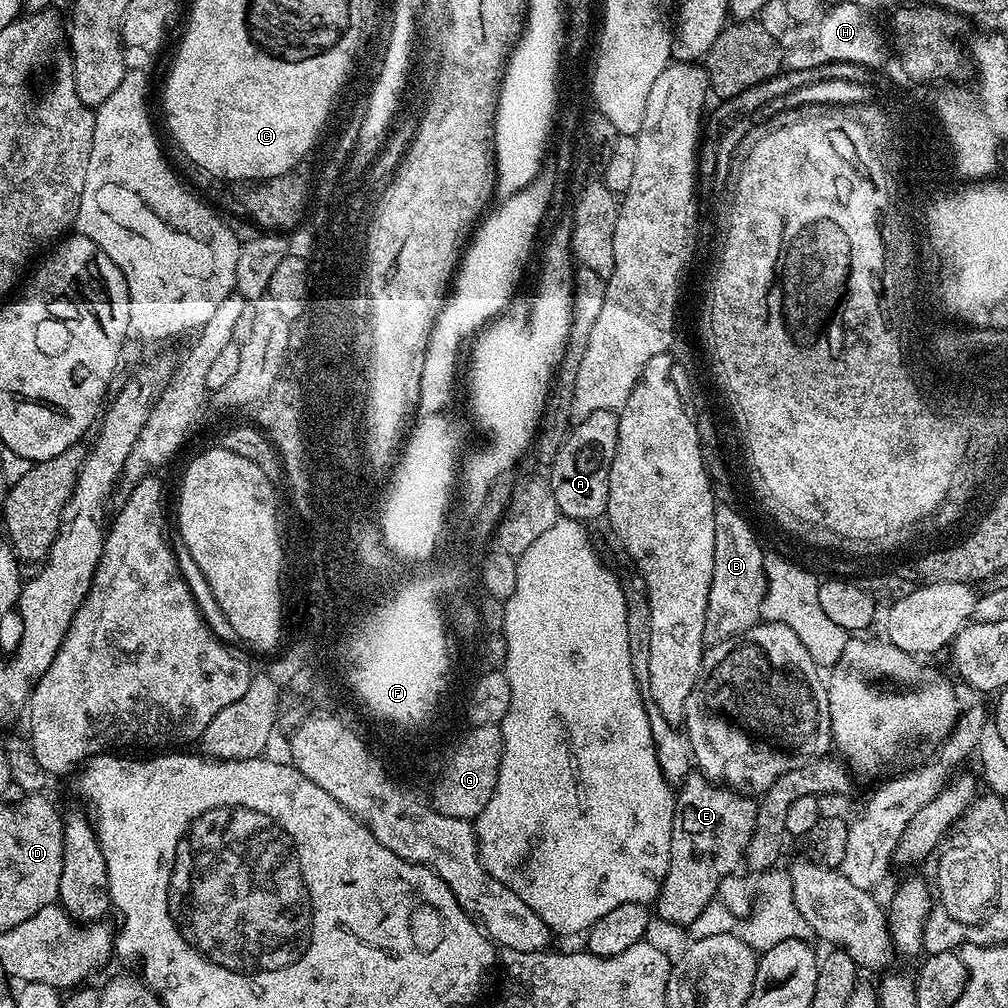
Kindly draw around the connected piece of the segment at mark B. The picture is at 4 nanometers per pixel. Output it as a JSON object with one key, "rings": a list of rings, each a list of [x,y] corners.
{"rings":[[[720,506],[714,514],[714,578],[710,582],[704,627],[705,637],[712,642],[728,640],[761,623],[760,611],[768,589],[765,549],[760,549],[755,530],[735,511],[739,512],[732,506]]]}

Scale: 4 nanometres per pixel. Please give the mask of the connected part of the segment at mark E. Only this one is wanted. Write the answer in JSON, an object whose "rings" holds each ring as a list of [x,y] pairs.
{"rings":[[[689,774],[679,785],[676,796],[676,817],[672,823],[670,838],[670,858],[668,872],[660,885],[660,895],[654,901],[655,915],[669,920],[672,924],[692,925],[709,903],[717,899],[719,884],[727,876],[733,875],[736,868],[748,855],[751,836],[754,834],[757,801],[751,795],[735,791],[713,782],[703,774]]]}

